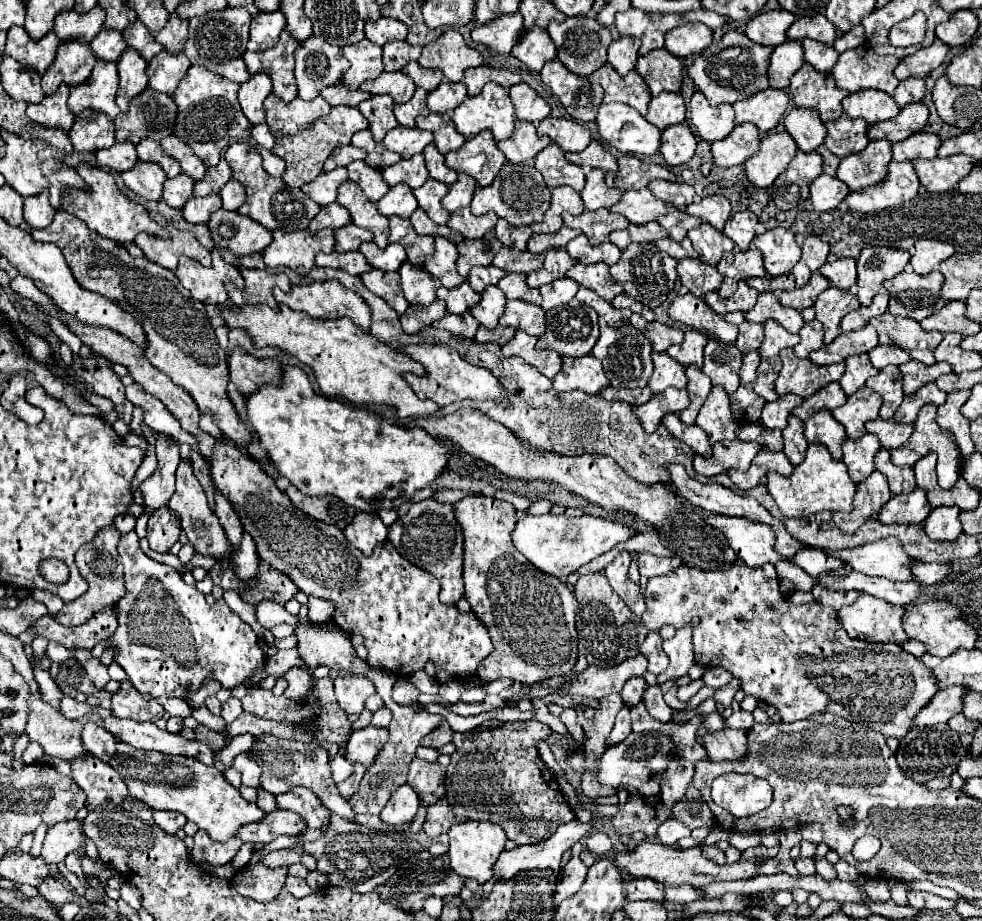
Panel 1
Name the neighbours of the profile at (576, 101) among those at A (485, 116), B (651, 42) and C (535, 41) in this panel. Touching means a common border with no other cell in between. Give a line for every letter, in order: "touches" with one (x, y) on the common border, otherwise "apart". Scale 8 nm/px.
A: apart
B: apart
C: touches (545, 63)

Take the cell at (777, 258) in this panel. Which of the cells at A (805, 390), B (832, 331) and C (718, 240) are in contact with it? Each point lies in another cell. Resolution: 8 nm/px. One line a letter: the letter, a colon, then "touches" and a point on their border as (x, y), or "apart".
A: apart
B: apart
C: apart

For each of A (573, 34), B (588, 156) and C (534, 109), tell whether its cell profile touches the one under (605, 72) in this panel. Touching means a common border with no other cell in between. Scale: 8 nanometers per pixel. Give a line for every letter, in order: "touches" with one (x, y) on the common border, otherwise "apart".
A: touches (597, 69)
B: apart
C: apart

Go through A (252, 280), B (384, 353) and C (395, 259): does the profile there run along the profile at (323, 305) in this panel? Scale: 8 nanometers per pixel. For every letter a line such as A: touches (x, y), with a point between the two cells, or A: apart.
A: touches (281, 290)
B: touches (324, 318)
C: apart

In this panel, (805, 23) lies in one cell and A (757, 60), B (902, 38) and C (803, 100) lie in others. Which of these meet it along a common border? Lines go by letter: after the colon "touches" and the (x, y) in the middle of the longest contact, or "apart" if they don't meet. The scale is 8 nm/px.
A: apart
B: apart
C: apart

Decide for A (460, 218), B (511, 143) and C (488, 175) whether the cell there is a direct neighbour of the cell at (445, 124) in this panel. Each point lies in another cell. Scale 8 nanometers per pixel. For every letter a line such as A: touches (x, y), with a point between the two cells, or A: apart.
A: apart
B: apart
C: touches (457, 149)

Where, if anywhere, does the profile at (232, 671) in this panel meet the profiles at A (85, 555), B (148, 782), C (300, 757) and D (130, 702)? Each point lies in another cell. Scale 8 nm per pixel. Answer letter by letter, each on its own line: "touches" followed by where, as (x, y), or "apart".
A: touches (122, 570)
B: apart
C: apart
D: touches (134, 686)

